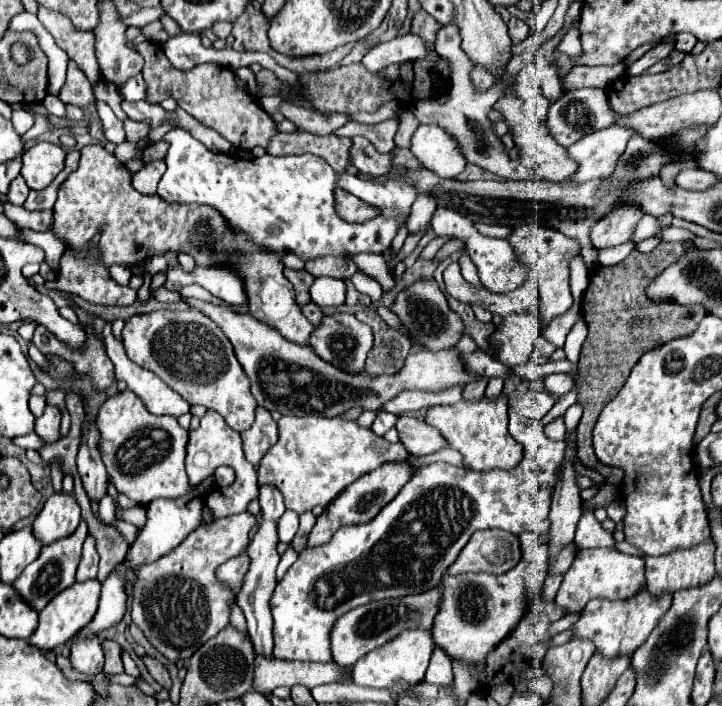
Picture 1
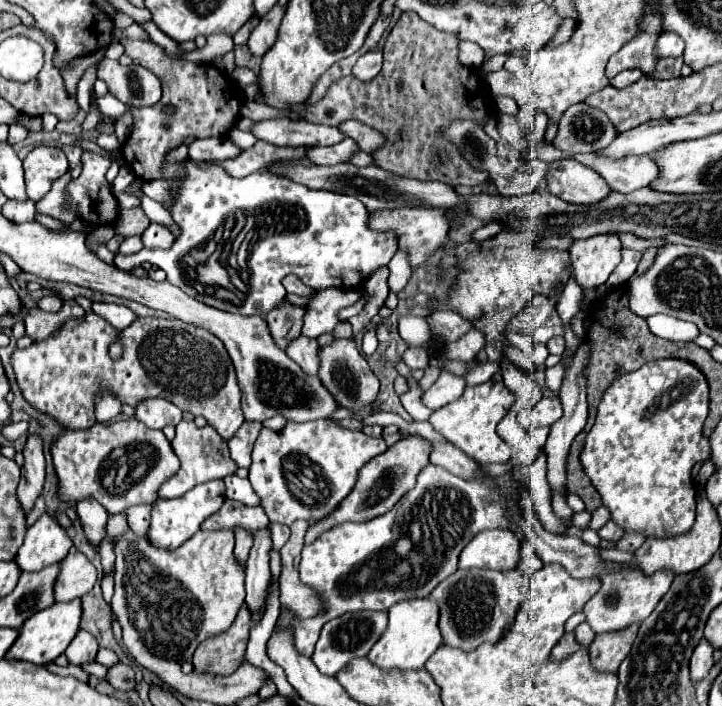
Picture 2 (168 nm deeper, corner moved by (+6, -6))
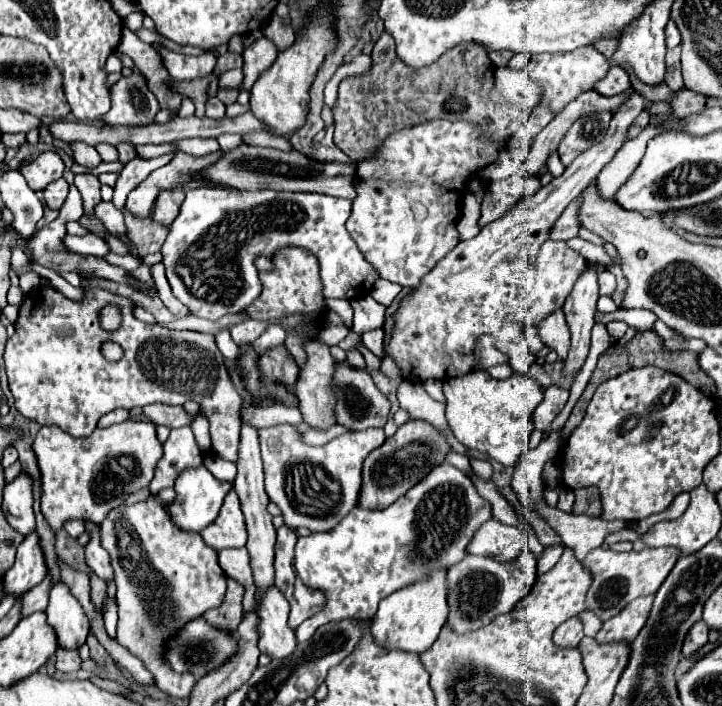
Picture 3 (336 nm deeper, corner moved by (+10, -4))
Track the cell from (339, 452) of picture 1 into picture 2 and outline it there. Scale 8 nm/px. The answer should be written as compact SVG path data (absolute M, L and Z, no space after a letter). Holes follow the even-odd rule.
M317 419L307 423L287 423L281 431L261 429L259 439L253 449L253 463L249 467L249 481L253 491L261 499L261 507L265 509L271 523L291 525L297 519L319 521L327 517L353 489L357 481L359 469L369 463L373 457L387 451L383 437L369 437L361 431L351 431L339 425L335 419Z

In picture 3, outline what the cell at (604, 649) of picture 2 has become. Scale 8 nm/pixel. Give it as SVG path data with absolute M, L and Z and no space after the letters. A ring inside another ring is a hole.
M653 595L633 599L621 613L617 613L617 617L611 617L609 621L603 623L601 631L597 633L597 641L621 639L621 641L631 643L637 637L637 633L643 629L649 617L653 599L655 599Z

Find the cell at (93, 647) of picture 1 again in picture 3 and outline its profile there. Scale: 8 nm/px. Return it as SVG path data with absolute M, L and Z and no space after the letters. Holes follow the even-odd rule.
M59 581L49 593L49 607L45 609L47 623L57 633L57 643L63 649L77 649L85 643L89 635L89 619L77 601L71 595L69 587Z

